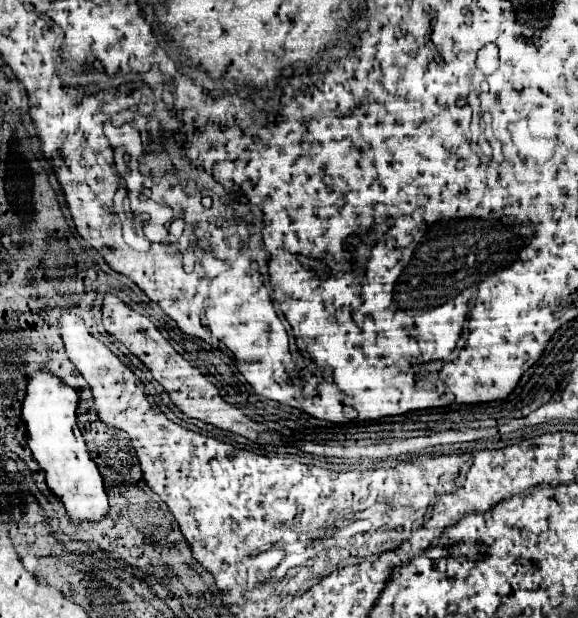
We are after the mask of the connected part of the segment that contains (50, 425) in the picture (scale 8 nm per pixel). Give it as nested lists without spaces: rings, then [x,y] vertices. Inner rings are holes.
[[[39,368],[29,378],[21,416],[27,426],[27,444],[33,452],[33,458],[45,470],[47,486],[63,500],[69,516],[83,522],[103,518],[103,514],[107,514],[109,502],[97,464],[93,462],[81,430],[77,428],[77,404],[79,396],[75,388],[67,386],[47,368]]]

